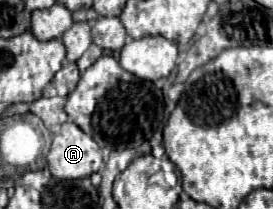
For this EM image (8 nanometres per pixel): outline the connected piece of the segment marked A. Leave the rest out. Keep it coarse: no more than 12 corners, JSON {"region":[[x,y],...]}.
{"region":[[65,122],[53,136],[47,166],[59,180],[99,172],[91,136]]}

